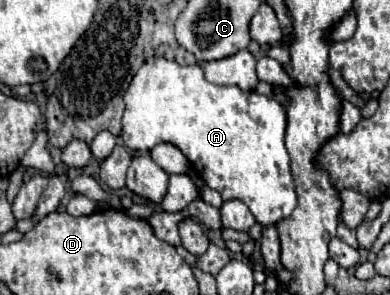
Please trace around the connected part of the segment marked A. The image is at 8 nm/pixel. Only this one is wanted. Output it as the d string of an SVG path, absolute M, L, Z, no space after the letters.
M149 58L133 76L125 92L125 112L121 140L127 148L145 152L159 142L175 144L191 162L193 170L205 180L205 184L217 190L223 200L241 200L253 212L261 226L273 226L279 220L291 216L297 204L295 186L291 178L291 158L285 148L287 112L285 108L255 90L245 92L237 86L217 86L205 80L199 64L181 66L167 58Z

